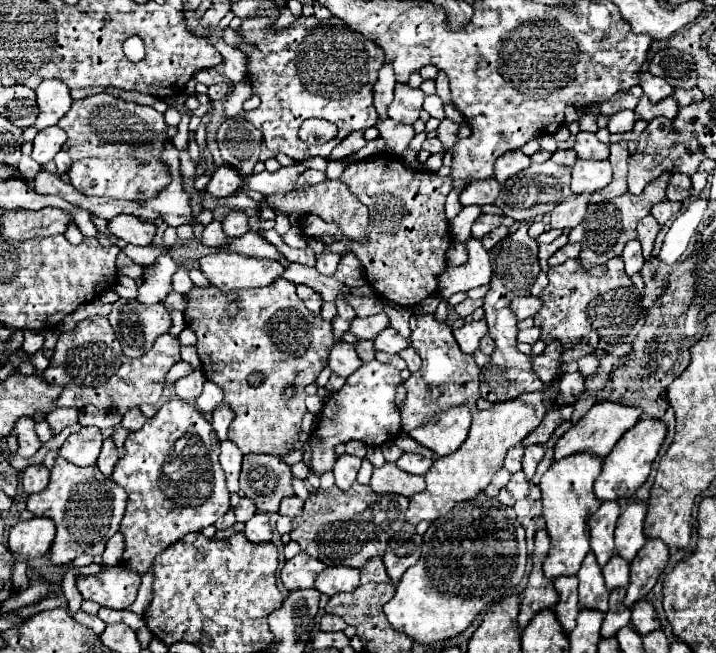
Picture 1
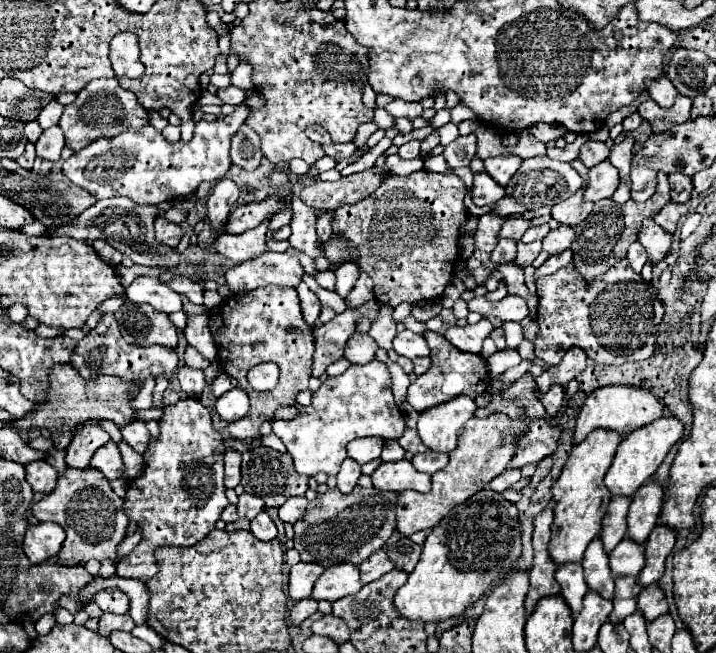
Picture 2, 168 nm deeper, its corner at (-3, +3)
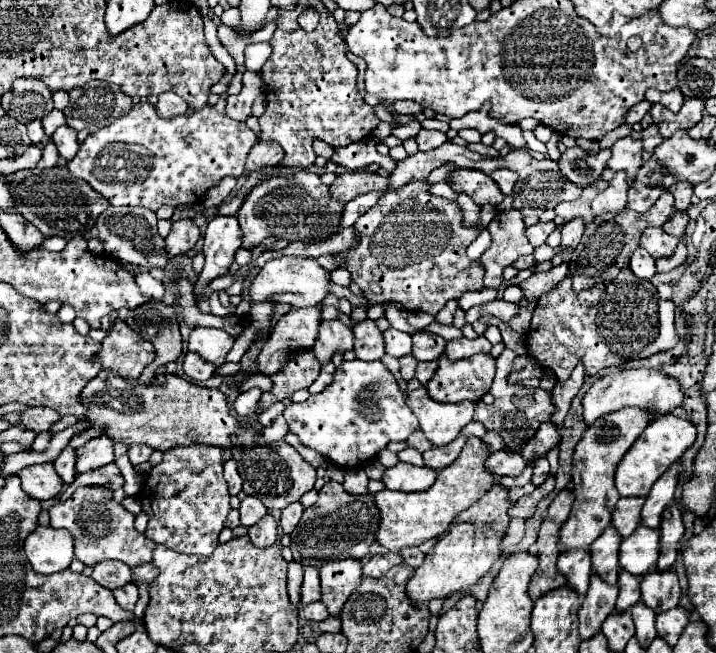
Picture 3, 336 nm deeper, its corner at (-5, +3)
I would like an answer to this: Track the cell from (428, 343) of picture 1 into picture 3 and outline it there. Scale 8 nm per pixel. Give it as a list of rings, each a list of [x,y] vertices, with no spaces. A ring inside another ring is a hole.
[[[445,355],[439,359],[439,371],[427,383],[427,391],[441,403],[477,403],[495,377],[495,359],[491,355],[473,355],[465,361],[451,363]]]

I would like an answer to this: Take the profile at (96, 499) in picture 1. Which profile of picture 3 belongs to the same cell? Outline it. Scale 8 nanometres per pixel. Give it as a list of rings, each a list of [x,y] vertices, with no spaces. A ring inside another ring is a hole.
[[[81,487],[65,503],[57,503],[49,511],[51,525],[57,529],[67,529],[75,539],[75,559],[83,565],[95,567],[101,561],[115,559],[123,561],[129,567],[139,567],[153,561],[155,543],[151,543],[143,533],[133,525],[135,515],[129,513],[121,503],[111,497],[109,489]]]

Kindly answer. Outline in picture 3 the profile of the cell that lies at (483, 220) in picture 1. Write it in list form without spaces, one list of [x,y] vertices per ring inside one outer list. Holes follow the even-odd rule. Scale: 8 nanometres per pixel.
[[[537,223],[537,225],[533,225],[533,227],[527,229],[527,239],[531,241],[533,247],[539,247],[539,245],[545,243],[545,239],[549,237],[549,233],[555,231],[555,227],[557,227],[555,223]]]

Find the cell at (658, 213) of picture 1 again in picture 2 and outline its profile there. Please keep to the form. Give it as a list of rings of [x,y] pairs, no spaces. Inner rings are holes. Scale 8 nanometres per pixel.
[[[669,201],[653,219],[655,219],[655,223],[661,225],[665,231],[673,233],[673,231],[675,231],[675,225],[677,225],[677,221],[679,221],[679,217],[685,215],[685,213],[687,213],[687,205],[679,205],[679,203]]]

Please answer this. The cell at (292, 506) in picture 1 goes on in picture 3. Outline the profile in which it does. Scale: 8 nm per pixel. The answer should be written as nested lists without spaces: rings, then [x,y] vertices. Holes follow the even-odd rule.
[[[293,503],[291,507],[285,507],[285,509],[283,509],[283,513],[281,513],[281,521],[279,521],[279,523],[281,523],[281,529],[283,529],[285,535],[289,535],[289,533],[297,527],[301,515],[303,515],[303,507],[301,507],[301,503]]]

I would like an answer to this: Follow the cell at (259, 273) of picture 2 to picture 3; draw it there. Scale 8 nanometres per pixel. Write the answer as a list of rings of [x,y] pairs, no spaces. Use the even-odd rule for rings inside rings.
[[[279,257],[271,259],[261,273],[251,283],[251,299],[257,301],[281,301],[289,303],[291,307],[313,307],[323,303],[329,295],[329,271],[319,267],[315,259],[301,259],[301,257]]]

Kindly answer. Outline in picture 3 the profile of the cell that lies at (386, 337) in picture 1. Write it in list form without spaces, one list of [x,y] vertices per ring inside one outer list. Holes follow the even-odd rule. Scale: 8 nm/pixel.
[[[421,331],[413,335],[413,357],[417,361],[435,361],[445,353],[445,345],[447,341],[443,337]]]

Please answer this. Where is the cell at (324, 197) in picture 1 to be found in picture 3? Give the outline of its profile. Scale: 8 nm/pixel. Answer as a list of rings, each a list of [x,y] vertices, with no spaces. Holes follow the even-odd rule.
[[[351,171],[351,173],[341,173],[337,175],[335,183],[329,187],[331,197],[339,199],[341,203],[347,203],[355,199],[361,193],[369,191],[379,191],[387,187],[387,179],[381,177],[379,173],[361,173],[361,171]]]

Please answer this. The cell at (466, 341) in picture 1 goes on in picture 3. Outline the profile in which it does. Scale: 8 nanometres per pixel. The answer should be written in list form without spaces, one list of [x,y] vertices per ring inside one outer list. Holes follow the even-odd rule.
[[[481,335],[477,339],[461,337],[461,339],[455,339],[455,341],[449,341],[445,355],[447,355],[449,361],[461,361],[461,359],[473,357],[475,353],[489,353],[489,351],[491,351],[491,343]]]

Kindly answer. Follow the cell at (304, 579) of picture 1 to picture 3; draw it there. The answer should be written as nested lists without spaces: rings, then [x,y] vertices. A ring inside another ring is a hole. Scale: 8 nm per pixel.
[[[305,567],[305,579],[301,589],[301,603],[309,605],[313,601],[321,599],[321,587],[319,587],[319,571],[315,567]]]

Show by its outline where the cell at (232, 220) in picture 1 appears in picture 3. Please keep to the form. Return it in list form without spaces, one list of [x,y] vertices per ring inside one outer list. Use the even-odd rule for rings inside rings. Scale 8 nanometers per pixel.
[[[289,171],[285,175],[271,177],[249,193],[245,199],[237,219],[243,231],[243,247],[255,249],[263,243],[267,237],[285,239],[289,243],[303,241],[303,239],[329,239],[335,237],[341,231],[341,215],[345,211],[345,205],[331,199],[329,187],[321,183],[321,177],[313,171]]]

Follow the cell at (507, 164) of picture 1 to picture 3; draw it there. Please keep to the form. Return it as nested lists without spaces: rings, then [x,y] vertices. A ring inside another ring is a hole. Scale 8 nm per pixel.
[[[495,169],[491,173],[491,177],[495,179],[495,183],[499,185],[499,189],[501,189],[503,195],[511,195],[515,183],[519,181],[519,175],[515,171],[511,171],[511,169]]]

